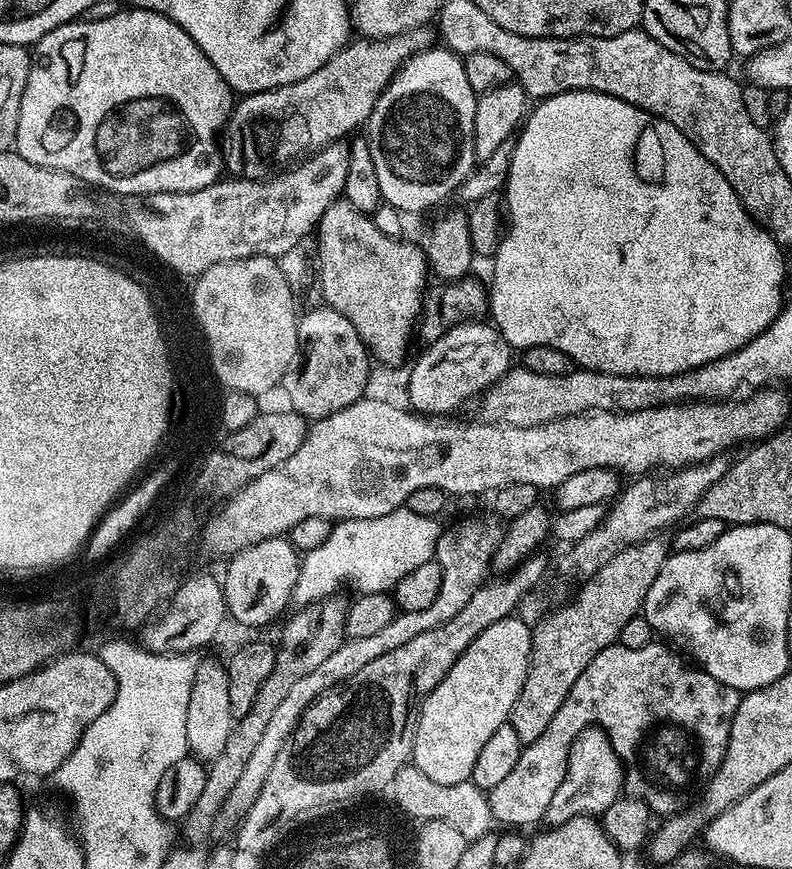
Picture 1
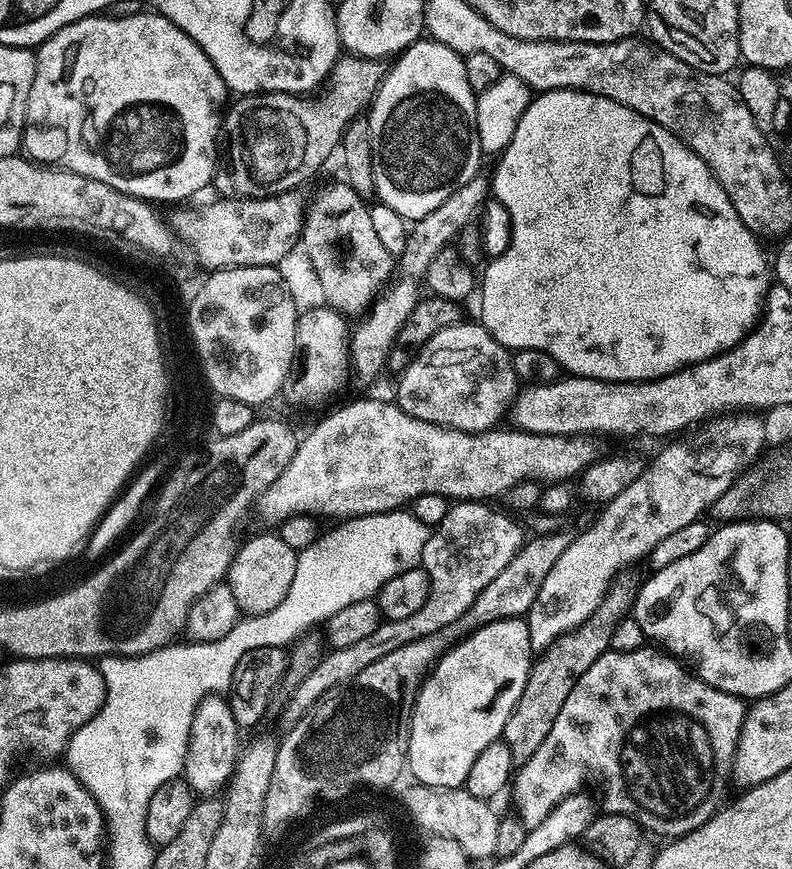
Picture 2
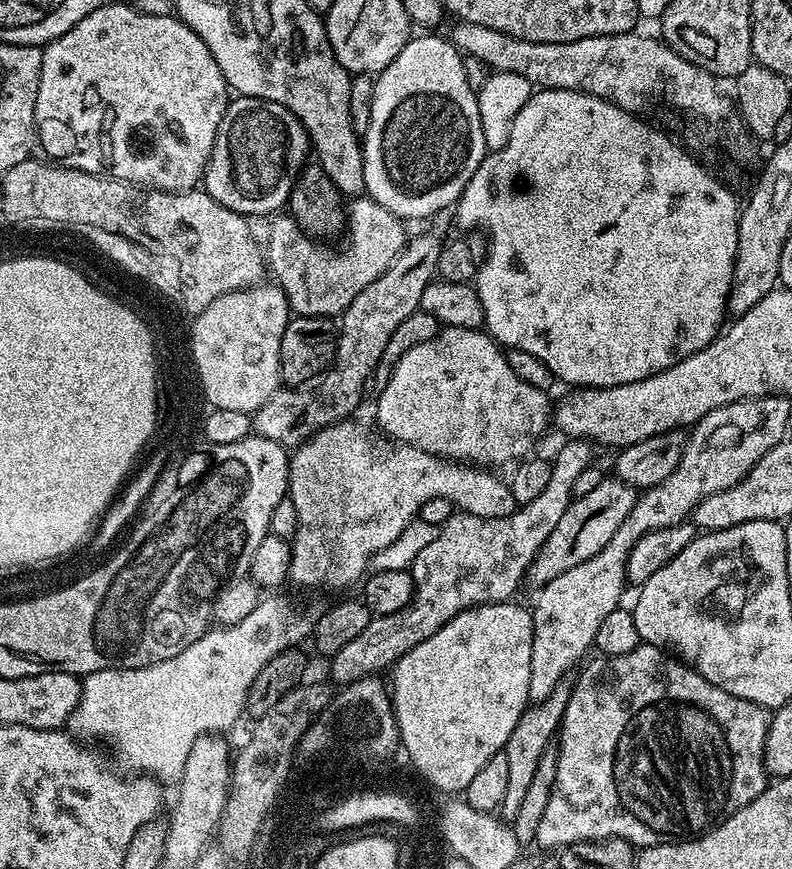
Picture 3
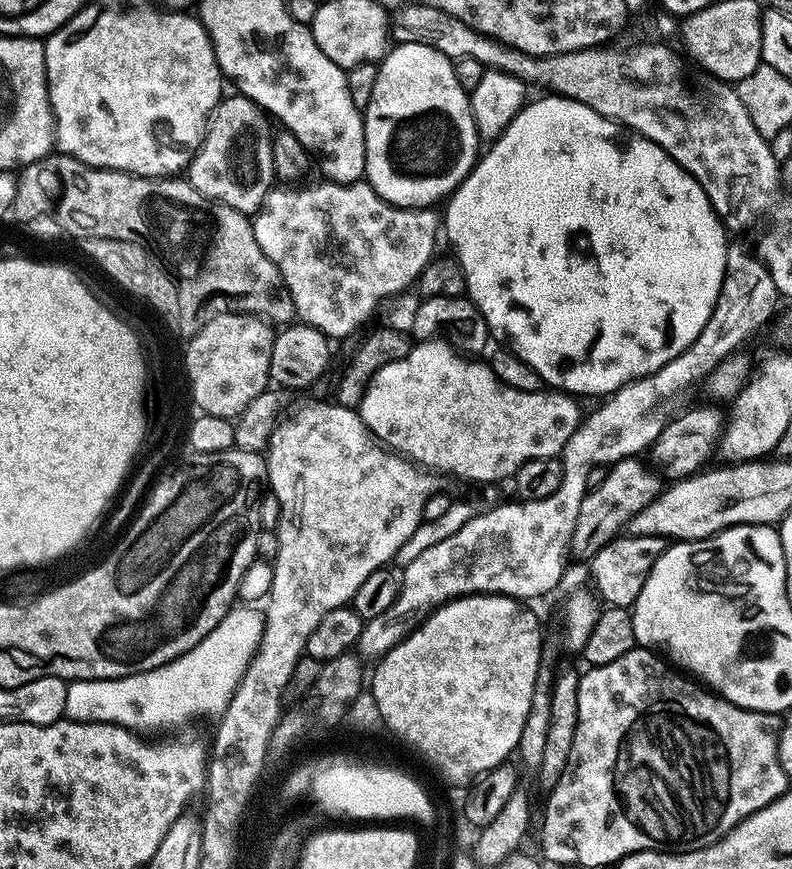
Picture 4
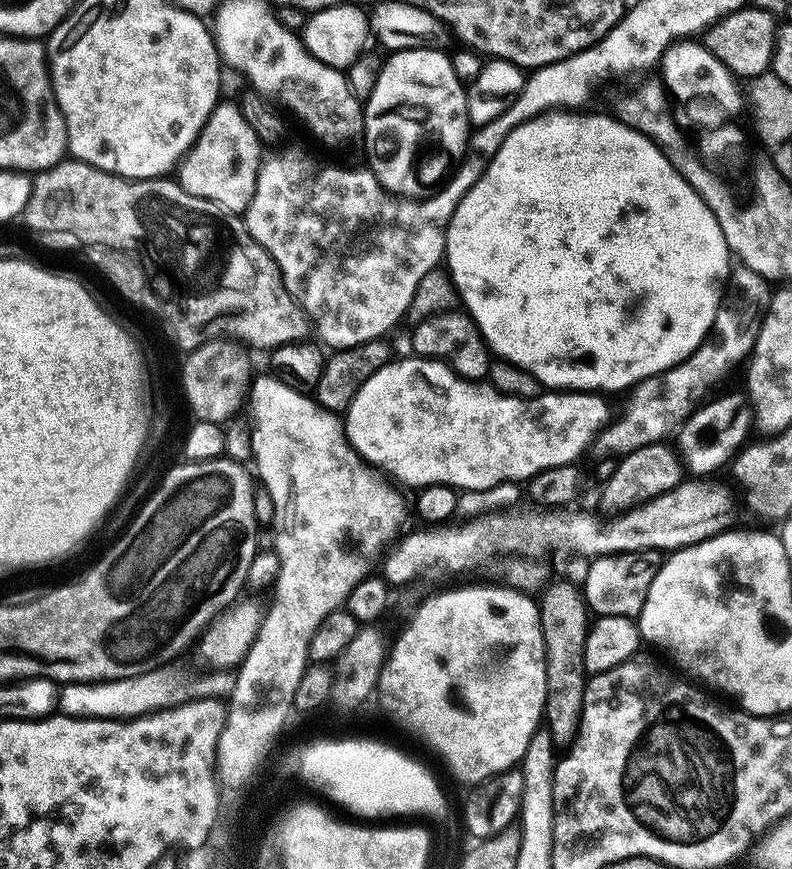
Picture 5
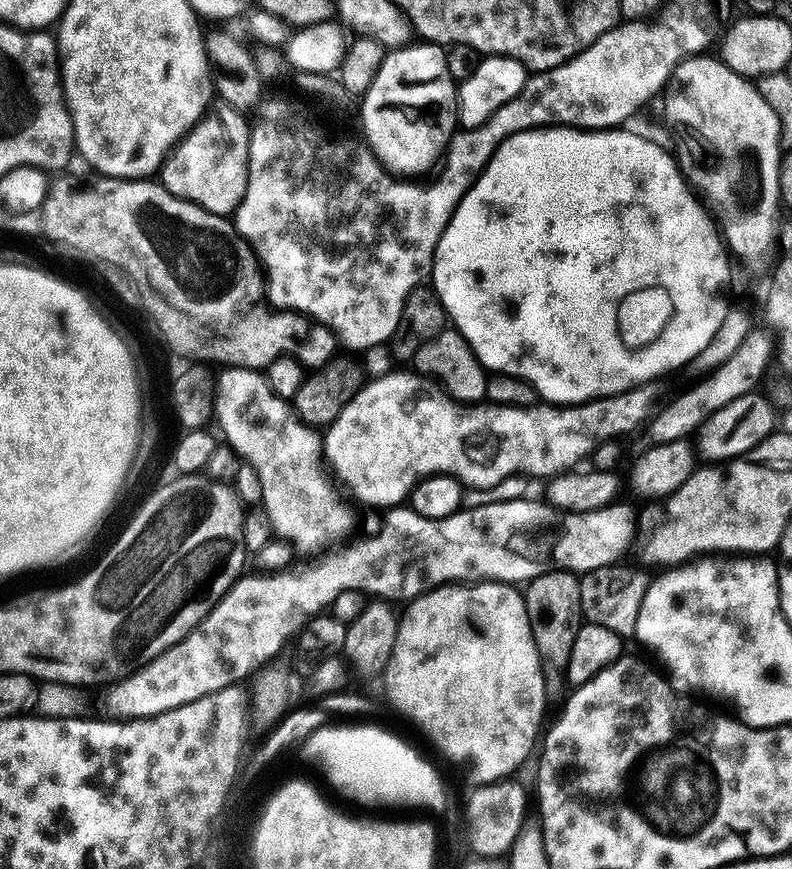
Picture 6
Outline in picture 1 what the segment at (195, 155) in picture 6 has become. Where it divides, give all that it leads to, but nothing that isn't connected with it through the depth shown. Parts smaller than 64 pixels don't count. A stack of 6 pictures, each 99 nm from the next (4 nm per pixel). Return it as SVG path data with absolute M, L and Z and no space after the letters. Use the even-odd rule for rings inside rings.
M427 27L415 28L385 40L356 38L344 45L339 52L326 62L310 78L302 82L287 84L281 88L271 88L265 92L249 92L235 101L232 115L226 125L226 135L222 140L223 163L233 177L244 177L248 180L265 180L277 170L287 169L297 162L322 151L328 144L343 141L356 127L367 125L370 114L386 86L395 78L400 67L417 52L433 47L434 36L428 33Z

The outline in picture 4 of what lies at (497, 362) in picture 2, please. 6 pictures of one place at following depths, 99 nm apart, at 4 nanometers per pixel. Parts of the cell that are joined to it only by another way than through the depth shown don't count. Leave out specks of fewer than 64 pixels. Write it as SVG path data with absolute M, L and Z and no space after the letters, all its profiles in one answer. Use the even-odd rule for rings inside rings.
M433 338L413 343L410 354L406 354L406 358L398 358L398 362L390 362L390 366L382 366L382 370L378 370L378 374L374 374L374 378L364 391L364 397L358 411L362 422L376 436L376 439L380 441L384 448L400 453L422 468L437 474L449 472L452 476L458 476L462 480L473 480L476 484L492 484L495 480L505 479L504 481L507 481L515 476L518 466L522 466L522 462L530 462L530 458L559 457L570 438L570 434L574 434L574 430L580 425L582 419L582 411L580 412L580 408L575 402L577 403L569 393L559 390L541 390L538 392L514 390L514 386L506 386L506 382L502 382L496 377L491 363L484 361L483 364L480 358L469 358L457 351L447 340Z

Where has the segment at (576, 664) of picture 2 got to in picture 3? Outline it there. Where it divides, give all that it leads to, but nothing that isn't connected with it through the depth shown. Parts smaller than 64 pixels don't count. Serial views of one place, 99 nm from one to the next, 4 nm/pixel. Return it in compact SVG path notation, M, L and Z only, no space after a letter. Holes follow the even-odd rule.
M561 682L553 692L543 697L541 704L533 703L525 708L520 715L518 726L510 730L510 738L504 743L503 752L506 754L506 762L510 769L510 778L506 785L506 798L502 798L498 809L499 819L504 822L511 822L518 814L518 806L522 803L522 797L526 794L534 773L538 770L538 758L553 743L554 737L560 729L560 722L566 714L568 699L572 693L573 685L568 682Z

